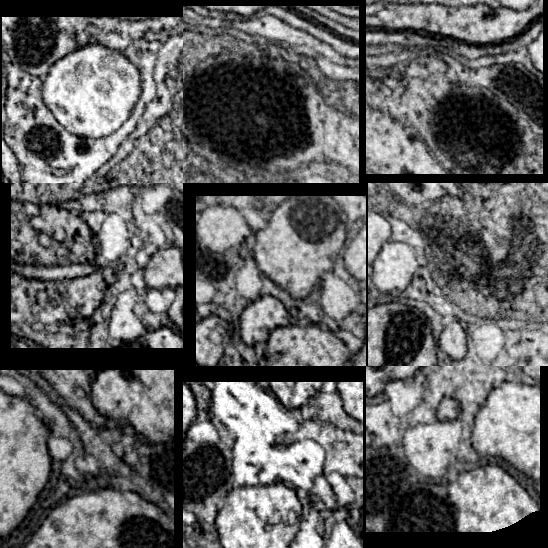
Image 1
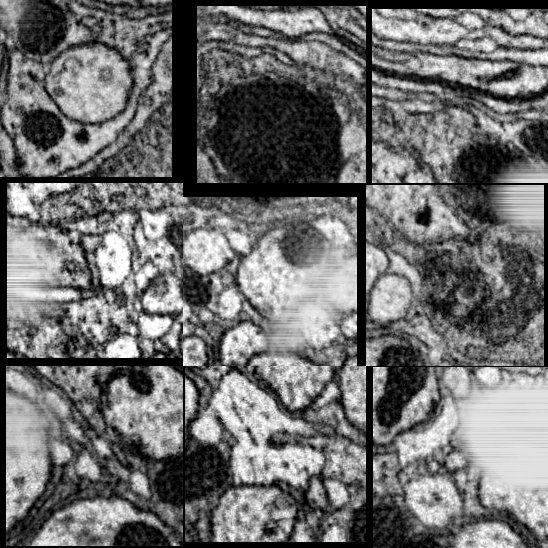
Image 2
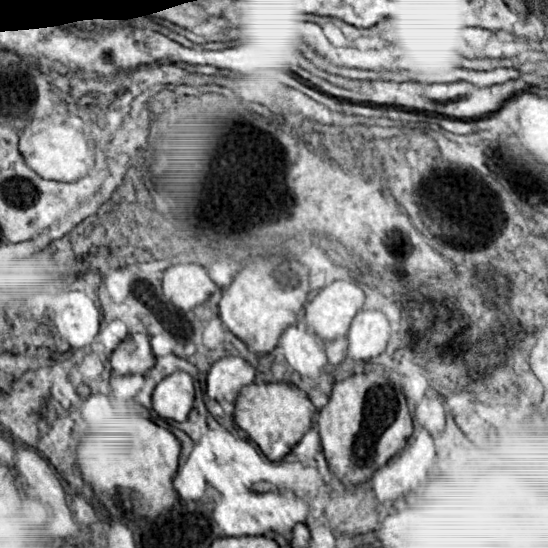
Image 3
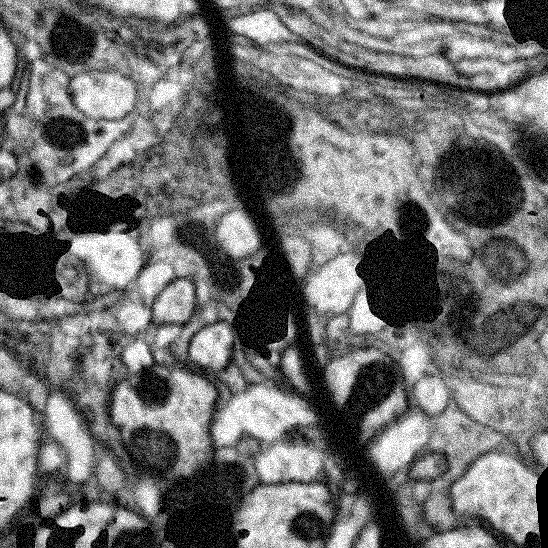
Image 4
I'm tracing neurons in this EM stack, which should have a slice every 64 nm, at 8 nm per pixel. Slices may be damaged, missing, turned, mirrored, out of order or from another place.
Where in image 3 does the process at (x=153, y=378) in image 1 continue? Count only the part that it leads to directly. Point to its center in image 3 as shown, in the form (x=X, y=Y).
(x=131, y=463)

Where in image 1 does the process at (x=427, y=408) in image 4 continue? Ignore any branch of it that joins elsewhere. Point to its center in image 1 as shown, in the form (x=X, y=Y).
(x=453, y=342)

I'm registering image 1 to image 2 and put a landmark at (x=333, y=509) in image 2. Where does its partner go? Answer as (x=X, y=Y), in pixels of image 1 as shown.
(x=339, y=505)

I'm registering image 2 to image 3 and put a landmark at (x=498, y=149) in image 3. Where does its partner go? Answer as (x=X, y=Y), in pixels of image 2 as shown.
(x=539, y=130)

